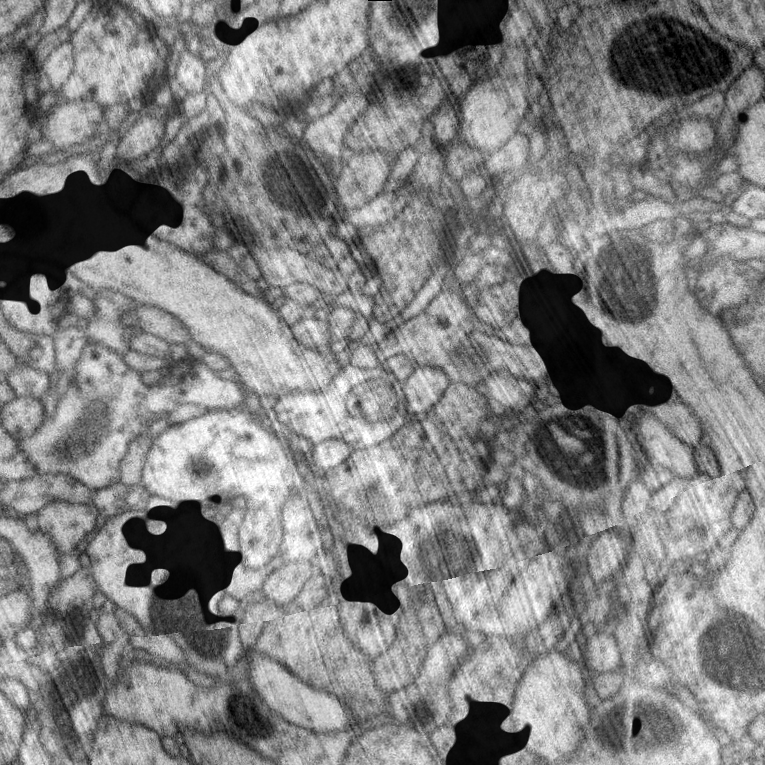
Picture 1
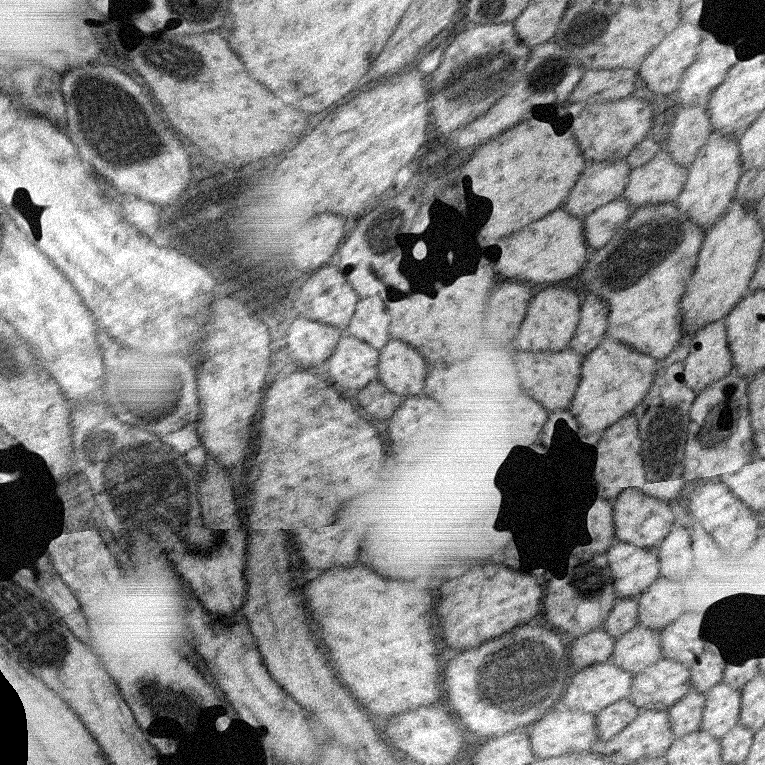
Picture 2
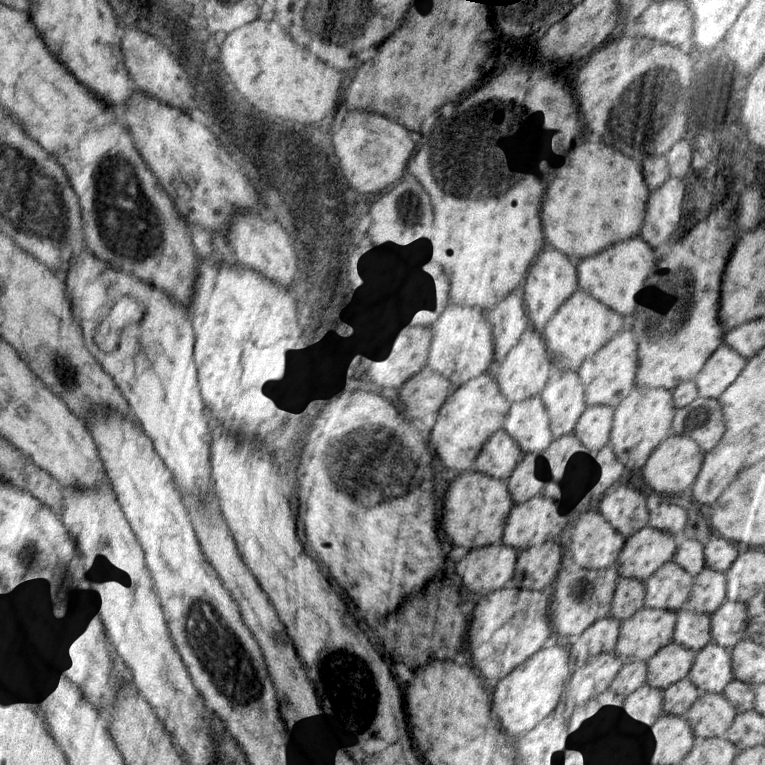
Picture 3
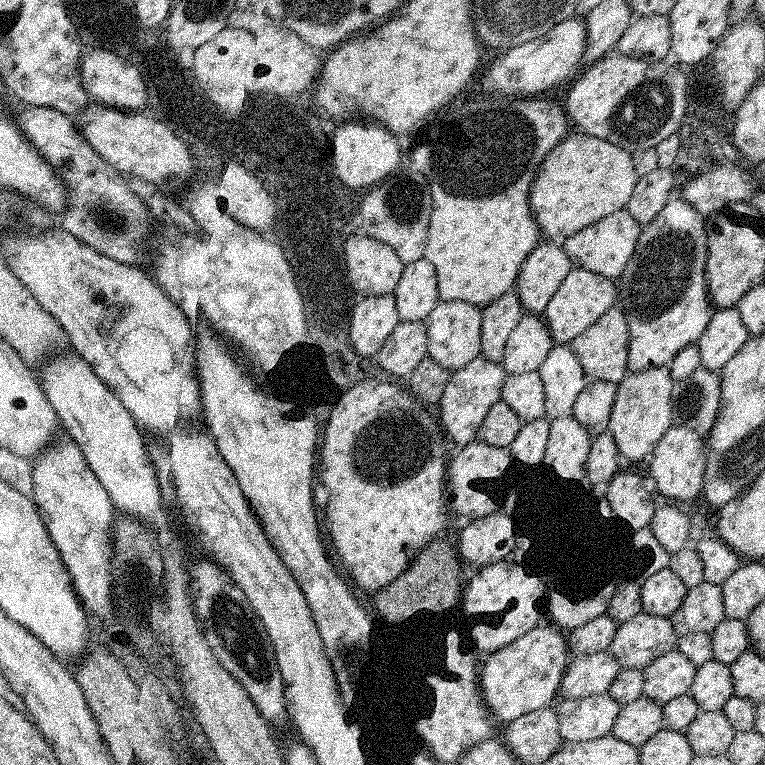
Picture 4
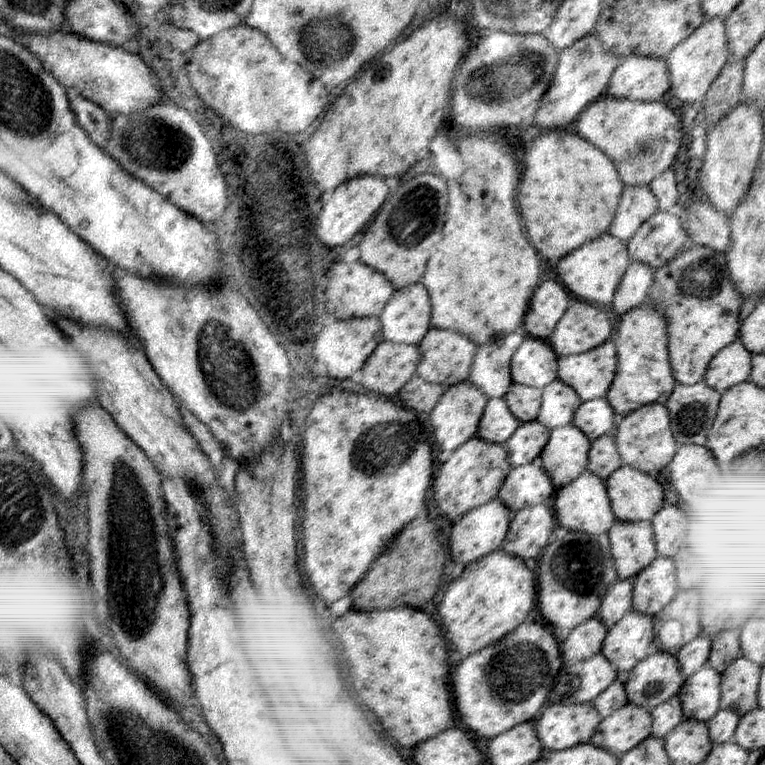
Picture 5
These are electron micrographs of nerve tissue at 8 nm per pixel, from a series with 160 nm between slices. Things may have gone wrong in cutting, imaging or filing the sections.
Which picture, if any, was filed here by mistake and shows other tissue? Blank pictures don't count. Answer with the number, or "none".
1

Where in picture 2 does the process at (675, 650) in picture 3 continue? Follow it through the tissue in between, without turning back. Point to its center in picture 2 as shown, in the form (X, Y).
(659, 689)

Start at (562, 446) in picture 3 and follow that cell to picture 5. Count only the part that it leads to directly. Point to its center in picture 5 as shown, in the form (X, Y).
(565, 458)

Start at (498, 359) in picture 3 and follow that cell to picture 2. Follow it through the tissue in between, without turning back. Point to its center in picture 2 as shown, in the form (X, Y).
(450, 387)

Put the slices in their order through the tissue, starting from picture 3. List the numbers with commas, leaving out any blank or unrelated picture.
3, 4, 5, 2

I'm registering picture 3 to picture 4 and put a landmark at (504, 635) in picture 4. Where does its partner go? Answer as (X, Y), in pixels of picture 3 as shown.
(503, 659)

